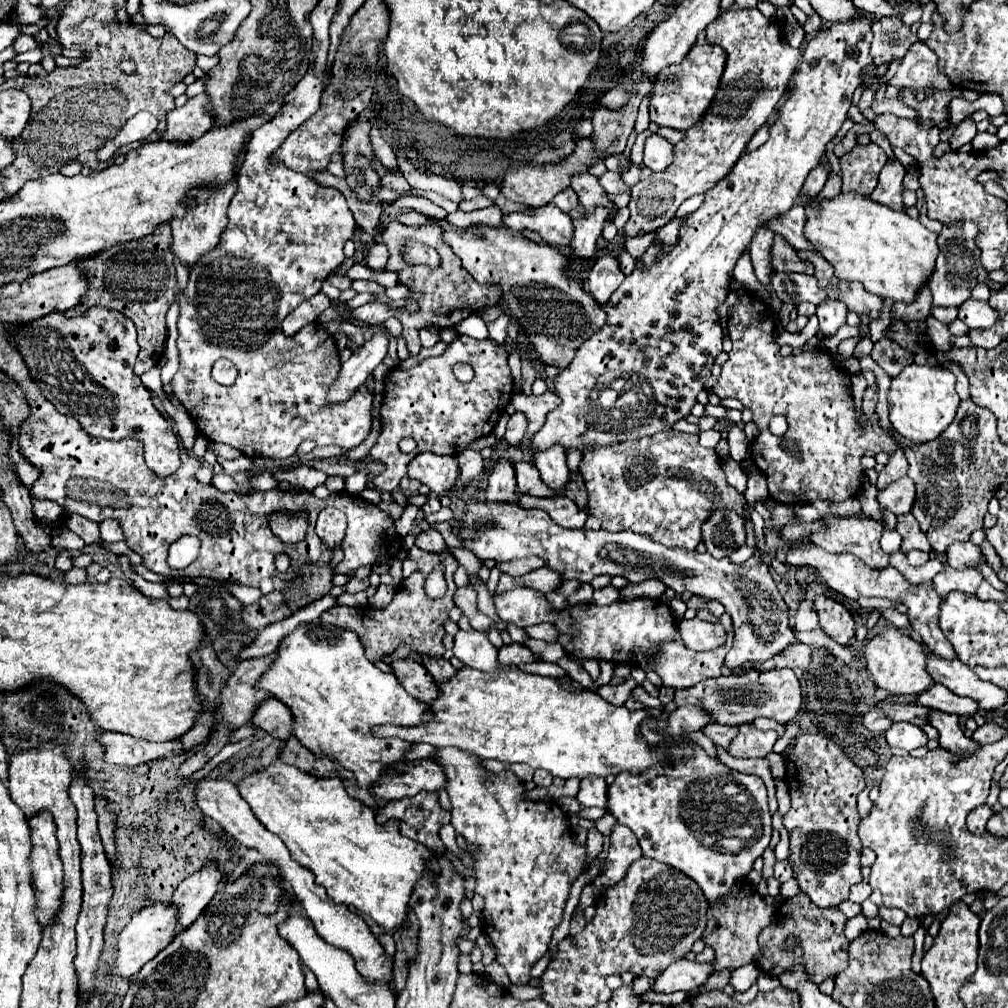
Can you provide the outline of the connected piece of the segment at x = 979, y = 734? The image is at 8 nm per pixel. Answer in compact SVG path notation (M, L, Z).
M991 722L991 724L985 724L985 726L977 728L971 738L973 738L977 744L993 744L993 742L1005 738L1005 736L1007 736L1007 730L1001 728L999 724Z

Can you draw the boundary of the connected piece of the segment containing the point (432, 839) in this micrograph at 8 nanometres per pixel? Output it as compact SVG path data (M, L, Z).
M415 794L413 798L393 800L379 806L375 812L377 822L387 822L389 818L399 820L401 834L425 844L429 850L441 850L443 842L437 836L439 828L449 824L451 814L439 806L437 794Z

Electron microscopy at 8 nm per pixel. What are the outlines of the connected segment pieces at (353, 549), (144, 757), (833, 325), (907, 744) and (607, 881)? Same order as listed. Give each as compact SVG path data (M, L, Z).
M347 492L331 494L329 500L331 500L331 506L339 506L347 514L347 538L345 538L345 542L341 542L345 556L341 560L341 566L337 566L337 572L349 574L361 566L395 558L395 554L401 548L401 538L395 534L393 520L387 512L383 512L379 506L375 506L359 496L349 496Z
M101 732L97 736L105 748L103 760L117 766L139 766L169 754L181 754L181 742L145 742L121 732Z
M827 298L825 302L821 302L817 306L817 318L819 318L819 326L821 326L821 332L831 336L835 334L843 324L845 324L845 316L847 316L847 306L841 302L841 300L831 300Z
M899 722L899 724L891 724L891 728L885 730L885 740L891 748L903 748L903 750L911 752L915 748L925 746L929 738L919 726Z
M623 824L613 826L609 836L609 854L605 860L605 872L593 880L593 886L599 892L607 890L615 882L619 882L627 874L629 864L641 856L643 852L639 848L635 834Z

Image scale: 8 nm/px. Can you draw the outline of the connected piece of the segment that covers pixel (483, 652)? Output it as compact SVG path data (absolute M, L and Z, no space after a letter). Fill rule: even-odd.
M459 630L455 634L455 646L453 654L467 666L483 670L483 672L495 672L499 668L497 662L497 648L489 642L485 632L477 630Z

